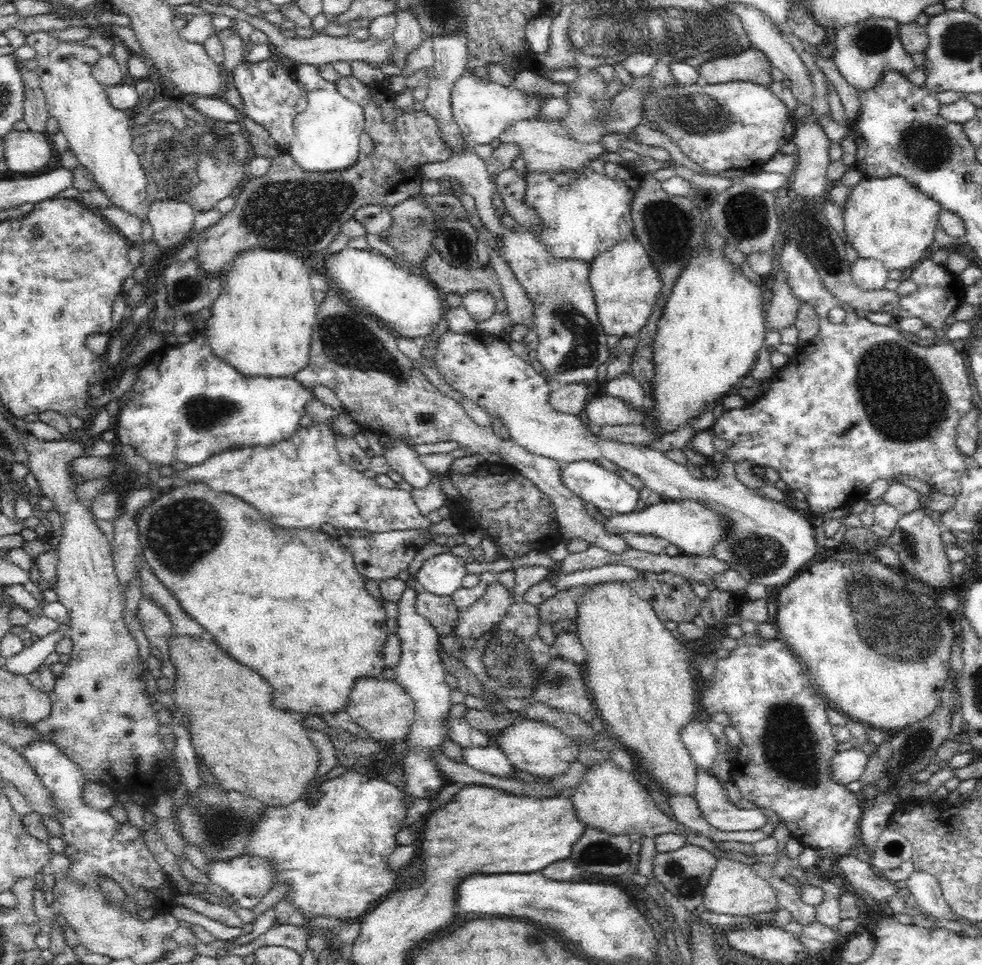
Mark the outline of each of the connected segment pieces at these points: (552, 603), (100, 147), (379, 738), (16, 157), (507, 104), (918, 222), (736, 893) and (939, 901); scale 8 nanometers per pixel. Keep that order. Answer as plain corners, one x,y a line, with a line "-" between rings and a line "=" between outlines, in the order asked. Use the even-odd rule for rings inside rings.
580,585
570,587
566,591
558,591
552,598
546,599
538,605
540,622
556,624
560,620
573,620
576,623
578,614
578,600
594,585
=
44,32
25,36
26,43
36,51
38,66
33,70
46,96
50,116
60,125
78,164
87,168
98,185
98,191
106,193
112,205
124,209
128,214
145,219
151,201
147,193
147,176
140,164
139,156
132,148
133,136
130,116
112,106
105,86
92,75
94,65
101,57
98,48
59,40
=
357,678
352,685
347,701
348,704
344,711
352,717
356,724
368,730
371,740
376,740
376,742
395,741
406,737
410,732
415,714
415,700
404,687
396,682
396,679
=
12,129
4,138
4,158
12,172
36,172
52,160
54,151
41,132
=
466,73
460,77
451,93
451,109
461,133
472,146
488,144
499,138
510,126
514,126
515,122
532,119
540,110
540,106
548,100
533,94
525,94
518,88
500,86
474,73
=
894,175
881,179
859,177
848,194
843,209
846,237
858,256
875,258
889,271
901,270
907,273
924,258
928,246
934,242
935,233
939,228
938,216
943,208
938,201
922,193
902,175
=
716,856
717,863
710,875
706,888
703,890
704,907
706,911
716,914
726,914
733,917
748,916
776,912
778,904
774,887
762,877
750,869
750,865
728,859
724,856
=
913,871
906,880
906,886
915,896
920,907
937,919
960,921
954,910
946,903
938,881
928,872

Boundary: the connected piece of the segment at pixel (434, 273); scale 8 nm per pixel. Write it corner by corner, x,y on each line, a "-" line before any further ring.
432,250
422,270
443,295
453,292
462,296
472,290
485,290
494,297
498,308
506,308
500,277
492,268
456,268
444,260
438,251

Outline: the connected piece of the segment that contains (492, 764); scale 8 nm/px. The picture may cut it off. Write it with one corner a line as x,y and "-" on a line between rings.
496,743
483,747
462,747
462,756
468,766
484,773
504,778
515,778
517,769

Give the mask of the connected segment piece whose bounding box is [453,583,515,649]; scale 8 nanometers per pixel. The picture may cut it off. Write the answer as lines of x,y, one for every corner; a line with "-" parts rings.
500,583
490,585
486,592
480,600
460,612
458,624
453,631
460,637
460,643
468,649
500,622
508,607
515,603
514,592

